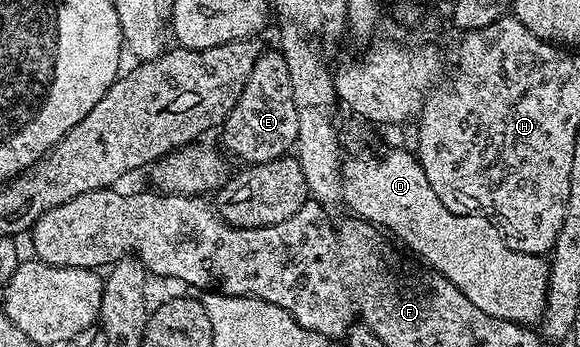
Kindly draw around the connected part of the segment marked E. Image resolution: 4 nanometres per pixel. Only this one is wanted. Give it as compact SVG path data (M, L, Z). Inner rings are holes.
M263 51L256 60L256 68L248 76L248 84L244 84L244 92L240 92L240 100L236 100L236 108L226 118L220 128L222 142L226 145L225 153L239 158L242 164L267 162L273 158L283 157L286 150L298 140L298 117L296 116L296 100L292 100L292 76L288 76L288 64L281 51Z

